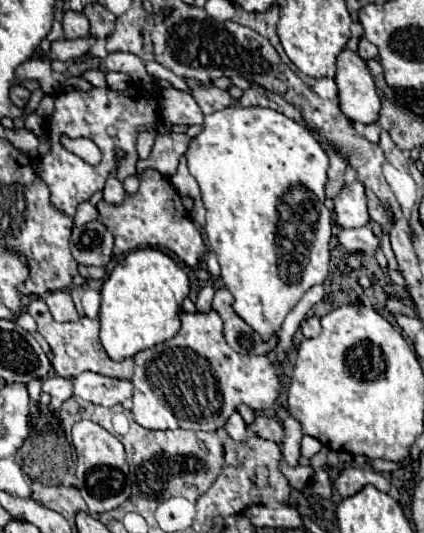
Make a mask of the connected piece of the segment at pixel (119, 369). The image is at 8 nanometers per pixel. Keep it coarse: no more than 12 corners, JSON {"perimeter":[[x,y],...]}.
{"perimeter":[[43,299],[27,307],[57,375],[131,379],[133,359],[111,361],[99,319],[59,323]]}

